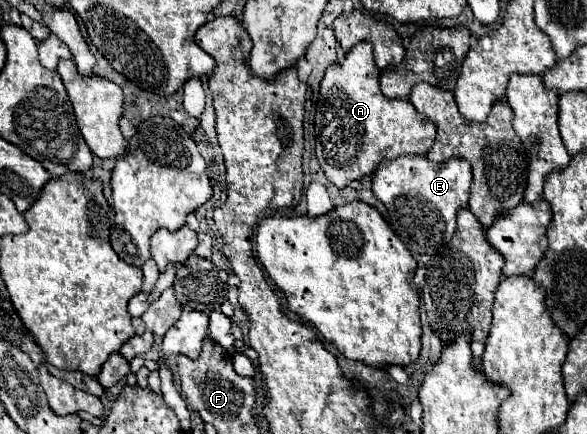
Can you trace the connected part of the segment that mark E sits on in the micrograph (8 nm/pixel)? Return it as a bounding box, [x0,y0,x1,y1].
[373,156,471,254]

